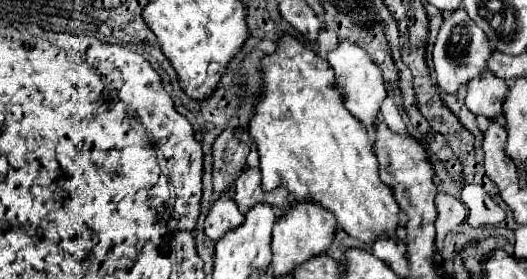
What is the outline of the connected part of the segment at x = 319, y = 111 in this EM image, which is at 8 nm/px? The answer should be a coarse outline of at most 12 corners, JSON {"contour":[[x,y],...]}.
{"contour":[[283,36],[249,124],[263,190],[367,246],[401,208],[333,68]]}

